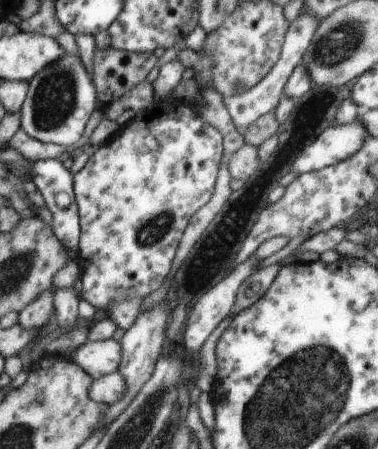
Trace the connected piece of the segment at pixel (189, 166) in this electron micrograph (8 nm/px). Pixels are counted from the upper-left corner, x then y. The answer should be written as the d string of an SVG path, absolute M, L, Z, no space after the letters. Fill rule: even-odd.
M155 101L147 111L136 114L134 119L123 129L120 129L103 145L99 146L95 153L89 157L85 166L75 175L72 175L73 193L77 202L81 232L78 245L78 263L81 269L82 286L79 295L93 307L96 307L96 311L107 310L110 304L117 301L125 301L125 299L131 299L131 297L144 298L149 293L157 291L163 285L163 281L165 281L165 277L167 277L167 273L173 265L175 249L179 245L179 239L181 239L185 227L189 225L189 219L211 199L213 189L215 189L219 163L221 163L221 157L223 157L223 135L215 127L211 127L209 123L205 123L201 119L203 113L203 111L195 113L193 105L186 101L177 103Z

